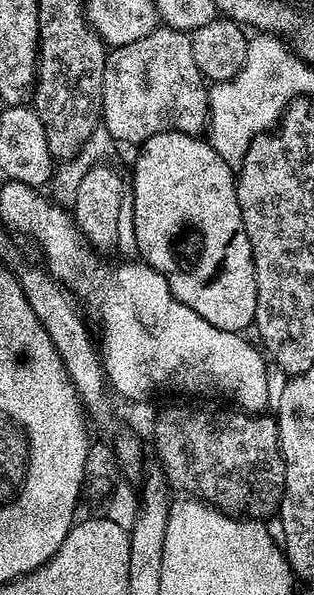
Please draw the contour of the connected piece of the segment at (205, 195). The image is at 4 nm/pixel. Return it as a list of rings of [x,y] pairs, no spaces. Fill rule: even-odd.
[[[160,133],[151,139],[142,141],[139,146],[141,154],[137,157],[137,162],[133,165],[133,185],[131,181],[131,200],[133,202],[133,222],[135,231],[133,232],[132,244],[137,244],[140,260],[146,265],[150,265],[171,287],[171,291],[180,301],[189,308],[189,312],[195,315],[203,315],[207,323],[219,327],[223,331],[241,333],[245,328],[252,326],[255,322],[255,303],[257,302],[257,284],[255,283],[255,267],[253,266],[253,256],[251,255],[251,243],[247,239],[247,231],[243,227],[243,215],[239,211],[239,199],[237,198],[237,183],[234,170],[211,146],[208,140],[191,133]]]

